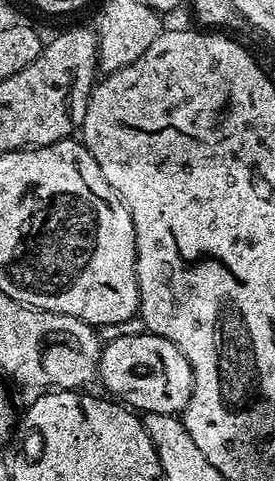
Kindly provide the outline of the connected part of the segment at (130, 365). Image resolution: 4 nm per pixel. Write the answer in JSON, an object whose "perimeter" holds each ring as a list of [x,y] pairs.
{"perimeter":[[[141,333],[142,335],[118,335],[111,343],[107,342],[102,348],[102,355],[98,358],[98,379],[108,390],[111,396],[117,397],[125,406],[138,413],[151,411],[161,415],[178,415],[186,410],[190,404],[194,389],[192,365],[172,341],[159,335]]]}

